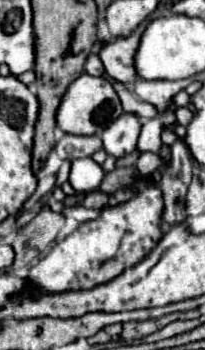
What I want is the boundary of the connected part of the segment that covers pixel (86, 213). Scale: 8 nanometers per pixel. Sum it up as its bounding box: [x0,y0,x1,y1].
[64,206,102,222]

